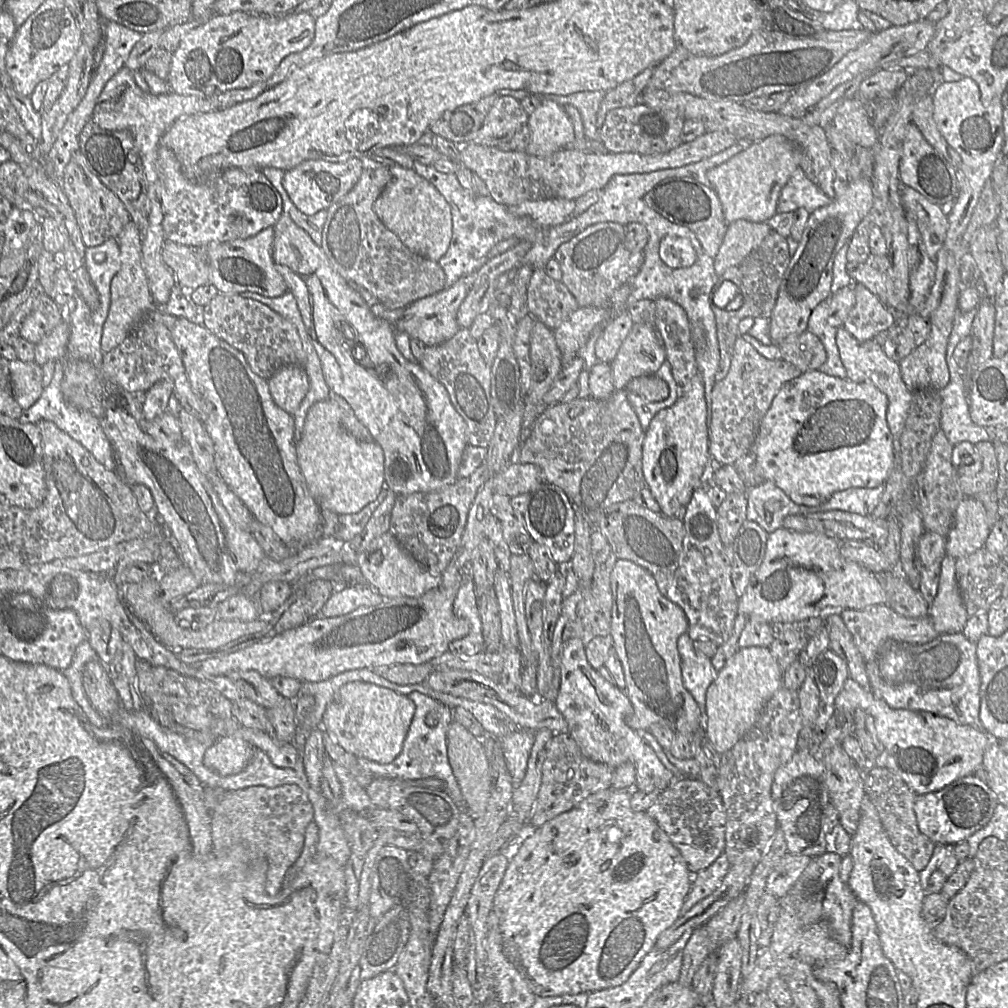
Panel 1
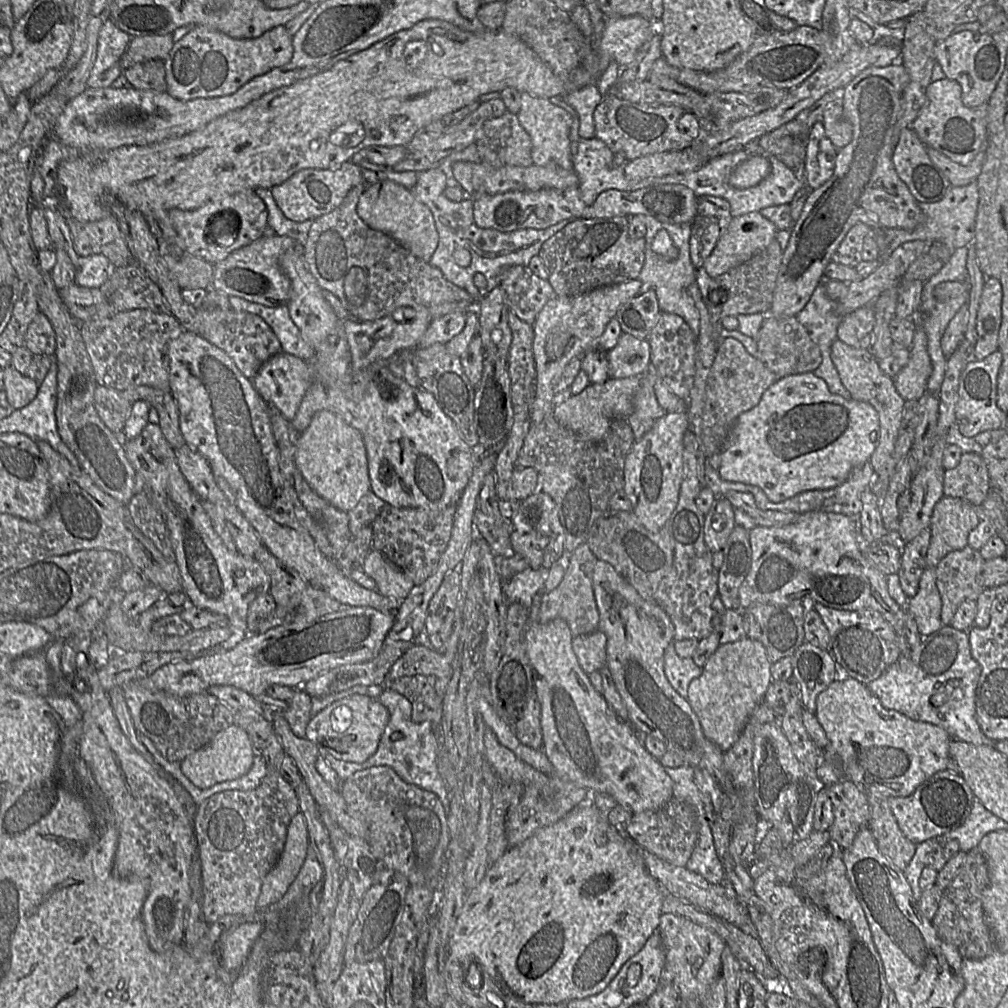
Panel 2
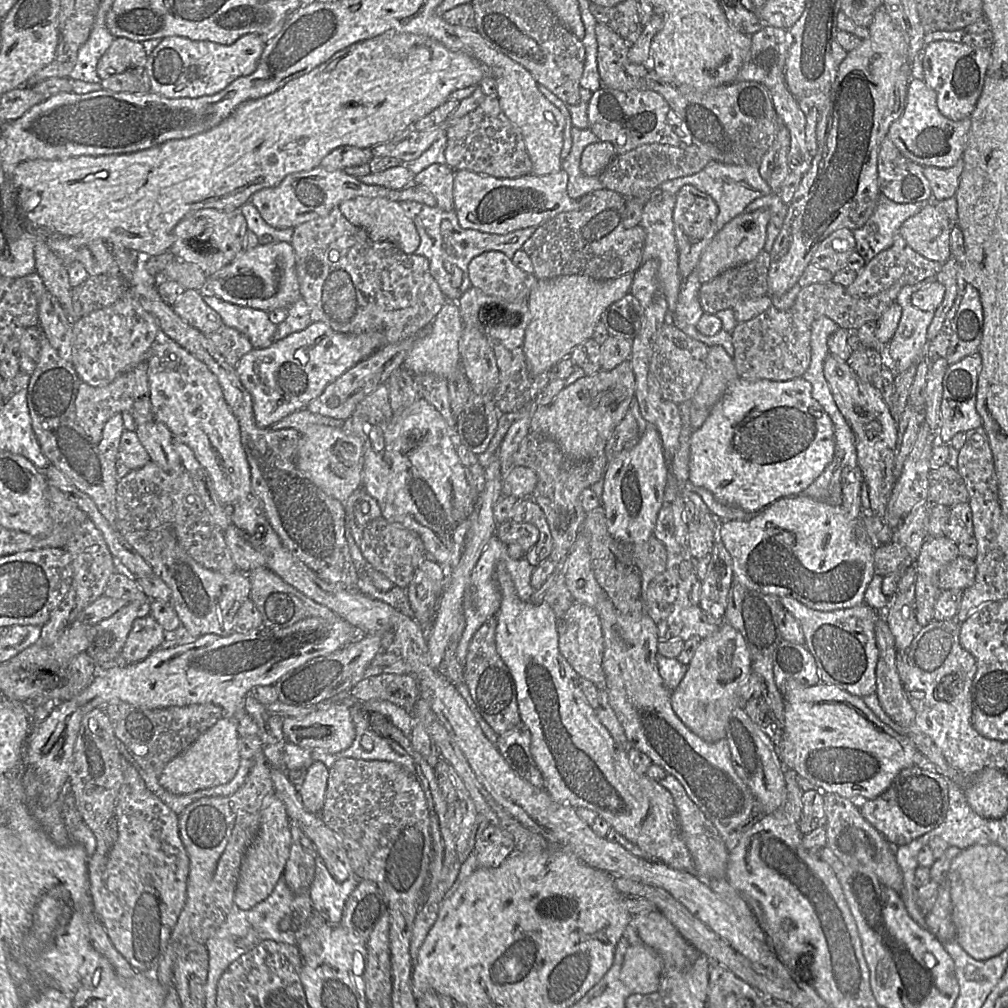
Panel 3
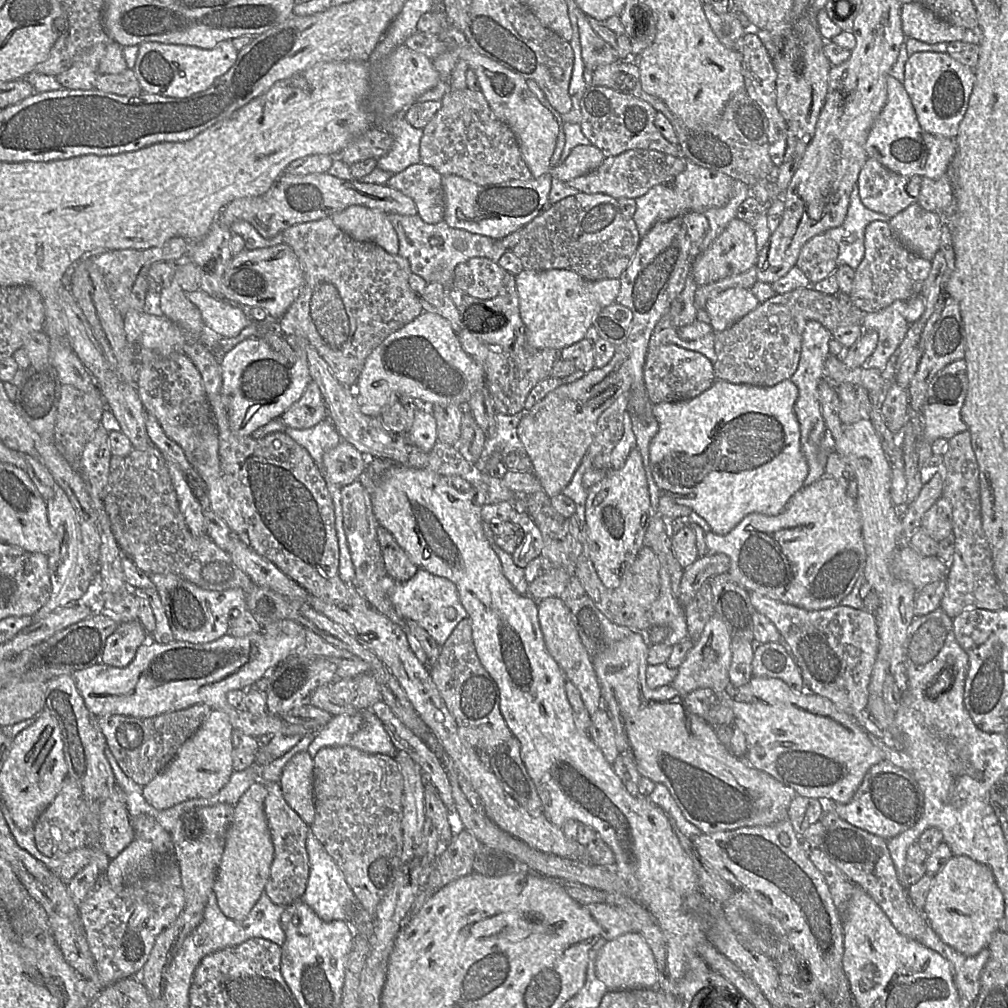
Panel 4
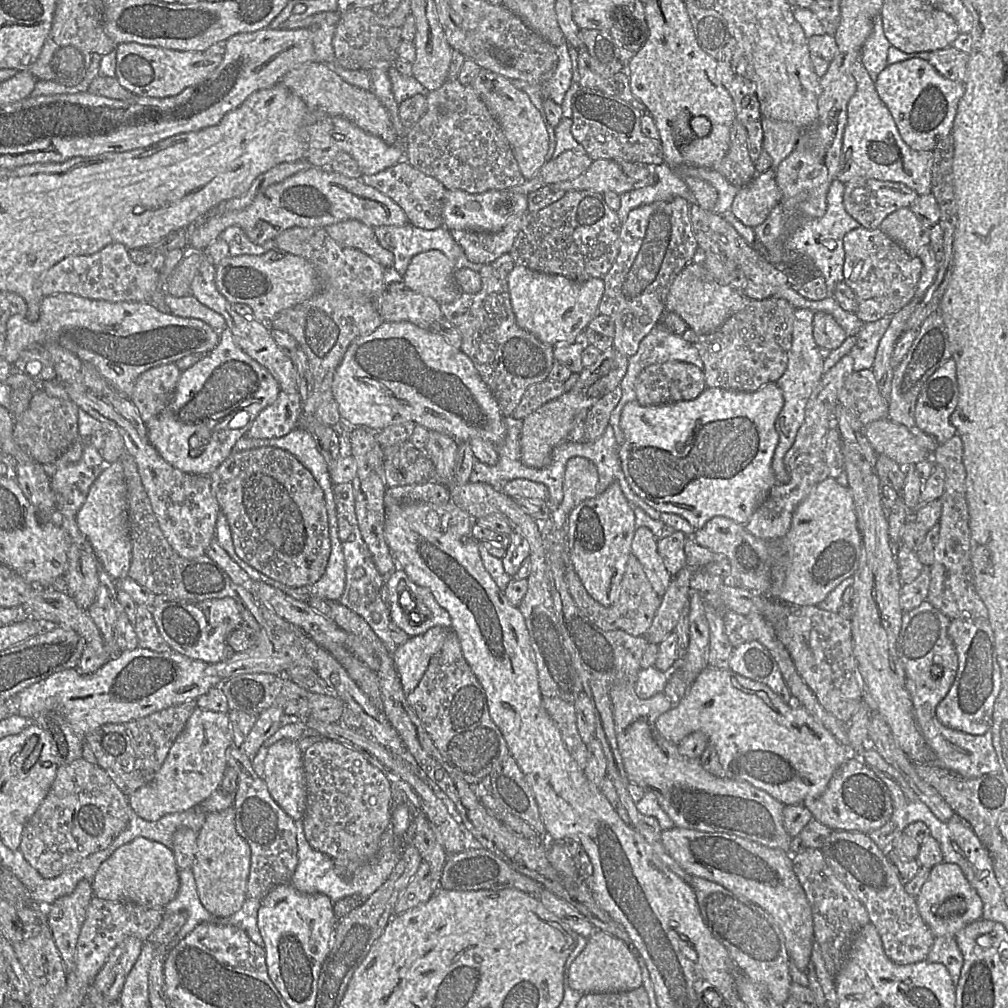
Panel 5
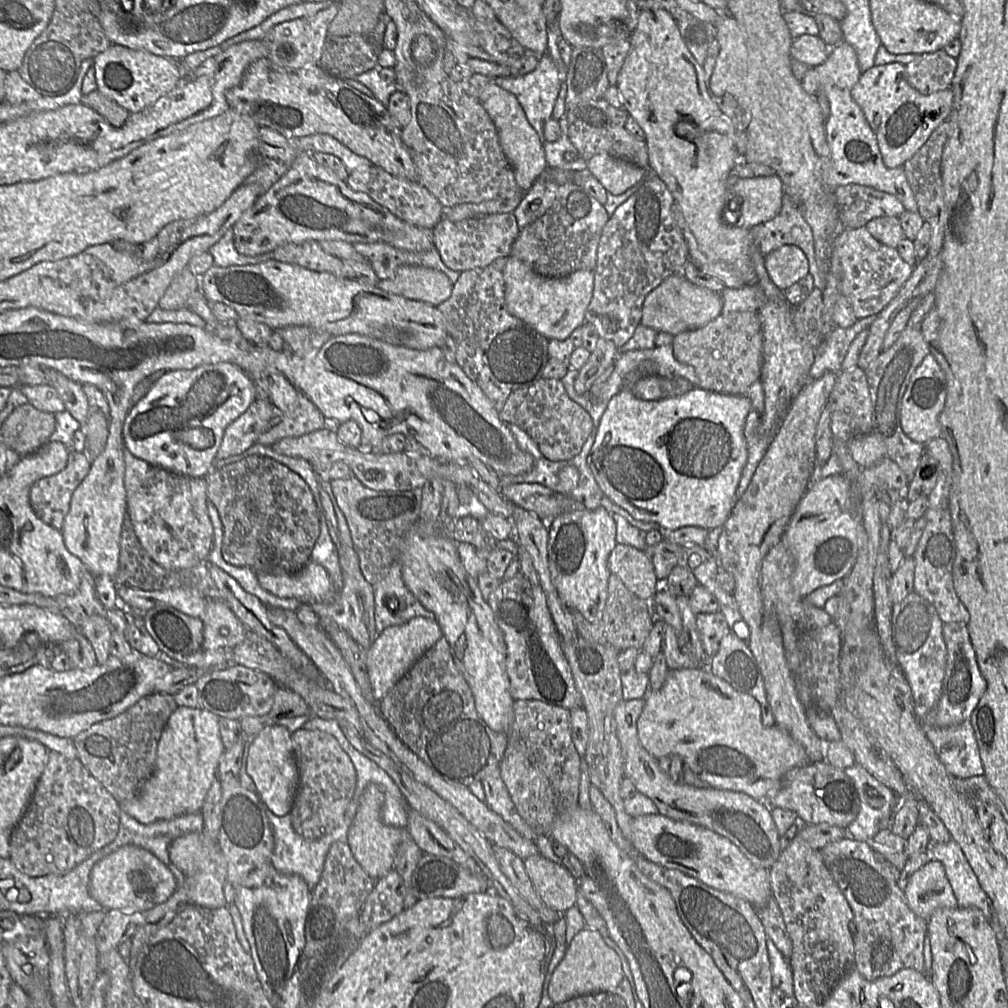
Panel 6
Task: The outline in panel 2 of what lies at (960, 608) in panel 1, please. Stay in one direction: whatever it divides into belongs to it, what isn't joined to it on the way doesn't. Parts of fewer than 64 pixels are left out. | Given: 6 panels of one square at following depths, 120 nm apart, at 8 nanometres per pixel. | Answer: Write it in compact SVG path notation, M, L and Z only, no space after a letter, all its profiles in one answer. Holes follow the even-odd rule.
M936 566L924 571L917 593L907 600L904 608L914 617L920 636L930 635L944 625L941 621L942 599L936 585Z

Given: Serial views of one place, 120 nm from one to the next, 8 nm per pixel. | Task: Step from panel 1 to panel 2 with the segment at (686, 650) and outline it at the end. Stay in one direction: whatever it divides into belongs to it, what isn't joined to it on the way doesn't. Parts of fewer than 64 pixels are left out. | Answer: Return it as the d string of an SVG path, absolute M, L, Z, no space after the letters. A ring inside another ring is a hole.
M673 643L664 653L664 671L672 687L686 698L691 681L701 675L703 668L696 665L691 657L680 657Z

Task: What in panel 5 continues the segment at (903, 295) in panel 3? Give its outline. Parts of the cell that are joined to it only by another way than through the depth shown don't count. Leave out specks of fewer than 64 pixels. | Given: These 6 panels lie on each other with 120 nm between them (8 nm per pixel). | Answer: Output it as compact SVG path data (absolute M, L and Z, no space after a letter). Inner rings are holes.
M886 315L877 321L862 325L856 335L856 344L850 351L854 359L854 371L872 368L879 341L891 322L891 316Z

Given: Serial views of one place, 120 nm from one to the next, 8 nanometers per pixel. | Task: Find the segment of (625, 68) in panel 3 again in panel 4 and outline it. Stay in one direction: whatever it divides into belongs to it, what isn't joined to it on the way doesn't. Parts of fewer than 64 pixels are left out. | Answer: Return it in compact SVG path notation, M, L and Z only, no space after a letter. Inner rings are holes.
M587 15L577 16L582 59L591 73L600 65L615 63L619 60L617 51L596 34L587 20Z

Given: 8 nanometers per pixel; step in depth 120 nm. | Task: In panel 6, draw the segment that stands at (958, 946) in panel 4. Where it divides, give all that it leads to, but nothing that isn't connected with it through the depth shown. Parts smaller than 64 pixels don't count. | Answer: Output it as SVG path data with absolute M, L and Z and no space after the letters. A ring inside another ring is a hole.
M929 860L917 870L903 892L911 910L926 921L937 910L959 906L938 860Z

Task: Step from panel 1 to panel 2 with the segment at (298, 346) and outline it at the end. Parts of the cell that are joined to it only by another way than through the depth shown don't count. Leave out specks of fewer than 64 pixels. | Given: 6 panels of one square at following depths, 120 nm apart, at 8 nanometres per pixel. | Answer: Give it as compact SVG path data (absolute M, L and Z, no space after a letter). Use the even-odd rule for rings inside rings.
M219 307L199 308L198 335L223 350L241 373L252 380L260 367L274 355L282 352L281 344L270 326L259 316L248 312Z

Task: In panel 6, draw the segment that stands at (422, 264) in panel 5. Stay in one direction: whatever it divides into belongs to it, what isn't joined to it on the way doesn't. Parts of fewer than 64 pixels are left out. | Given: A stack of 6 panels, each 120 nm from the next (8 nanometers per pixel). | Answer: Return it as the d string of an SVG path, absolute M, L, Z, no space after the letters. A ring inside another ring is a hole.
M403 265L396 269L392 278L380 280L377 286L386 292L437 306L450 297L453 282L440 270Z

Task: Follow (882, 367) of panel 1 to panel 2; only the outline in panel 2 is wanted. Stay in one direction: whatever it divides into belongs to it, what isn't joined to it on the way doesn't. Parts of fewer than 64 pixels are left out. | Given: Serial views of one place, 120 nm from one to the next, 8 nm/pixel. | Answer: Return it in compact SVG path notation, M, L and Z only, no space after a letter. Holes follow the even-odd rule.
M835 339L831 347L831 359L838 371L839 377L849 397L854 400L871 404L878 413L880 433L878 444L870 457L869 464L875 477L889 476L895 468L895 447L899 431L907 407L905 401L895 388L895 378L887 376L879 366L879 361L869 349L851 347Z

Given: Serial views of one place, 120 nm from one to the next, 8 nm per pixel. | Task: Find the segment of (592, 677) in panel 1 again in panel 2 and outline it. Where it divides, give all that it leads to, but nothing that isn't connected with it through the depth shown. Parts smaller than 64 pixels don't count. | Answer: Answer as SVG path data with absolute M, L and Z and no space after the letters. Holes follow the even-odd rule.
M561 618L545 623L531 621L523 637L541 707L541 749L552 764L553 773L597 794L612 796L619 806L634 815L662 808L673 798L672 778L641 744L633 724L621 719L593 687L573 650L573 637Z

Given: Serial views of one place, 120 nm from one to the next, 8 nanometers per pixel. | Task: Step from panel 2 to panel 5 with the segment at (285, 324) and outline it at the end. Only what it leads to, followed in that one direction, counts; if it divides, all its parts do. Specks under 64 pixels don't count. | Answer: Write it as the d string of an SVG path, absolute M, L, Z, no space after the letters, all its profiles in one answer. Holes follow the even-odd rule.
M167 295L165 305L168 308L166 314L200 320L216 332L221 332L226 328L225 320L220 314L202 305L192 295L179 298Z

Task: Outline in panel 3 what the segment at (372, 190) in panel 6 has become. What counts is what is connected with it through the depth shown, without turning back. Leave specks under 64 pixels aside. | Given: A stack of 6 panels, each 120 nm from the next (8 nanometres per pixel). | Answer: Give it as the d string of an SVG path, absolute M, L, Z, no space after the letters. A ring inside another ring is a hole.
M434 163L414 175L412 183L427 188L436 199L437 208L452 211L455 171L446 164Z

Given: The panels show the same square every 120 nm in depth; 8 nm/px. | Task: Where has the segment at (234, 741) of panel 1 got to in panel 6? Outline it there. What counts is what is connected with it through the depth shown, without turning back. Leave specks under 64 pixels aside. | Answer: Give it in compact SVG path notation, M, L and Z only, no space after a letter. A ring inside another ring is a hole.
M178 706L161 734L152 775L136 797L120 803L121 810L143 824L201 811L224 753L219 717L203 708Z

